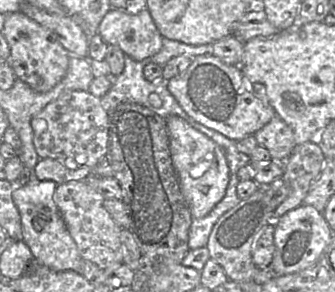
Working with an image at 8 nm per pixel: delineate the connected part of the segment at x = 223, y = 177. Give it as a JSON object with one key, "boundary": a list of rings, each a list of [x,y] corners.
{"boundary":[[[171,115],[166,118],[166,122],[170,140],[171,158],[178,176],[183,197],[190,209],[192,217],[202,218],[206,216],[215,207],[215,205],[222,200],[226,193],[230,178],[230,171],[226,156],[217,143],[215,143],[202,132],[193,128],[184,119],[176,115]]]}

